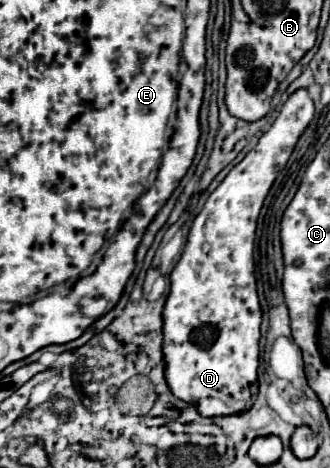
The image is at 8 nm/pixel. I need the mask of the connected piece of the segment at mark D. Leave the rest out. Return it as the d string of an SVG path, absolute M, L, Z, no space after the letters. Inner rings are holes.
M294 91L258 145L206 199L192 223L184 253L170 273L170 293L162 309L164 375L170 391L196 405L202 417L236 415L248 411L256 401L262 321L252 261L256 219L278 171L286 165L312 117L314 103L308 91Z

